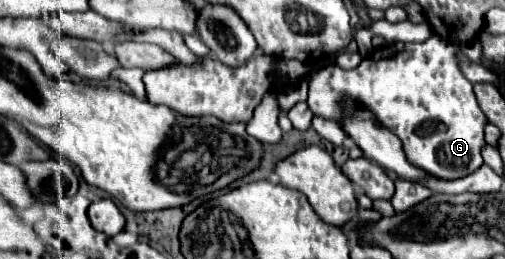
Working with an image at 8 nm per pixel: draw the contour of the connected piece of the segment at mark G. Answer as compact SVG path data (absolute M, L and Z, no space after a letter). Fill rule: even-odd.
M432 35L424 43L390 43L386 47L378 47L366 59L362 59L362 63L356 69L344 71L338 65L328 65L318 73L314 73L308 85L310 89L306 103L314 115L336 121L342 115L341 102L344 99L349 98L358 105L366 105L374 111L376 119L402 141L402 149L406 153L408 163L444 181L466 177L482 165L480 149L484 145L482 127L486 125L486 117L476 103L472 83L460 73L456 65L458 49L460 49L458 45L450 45L446 39L438 35Z

